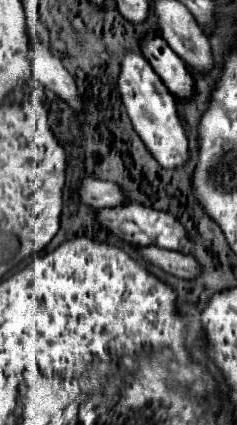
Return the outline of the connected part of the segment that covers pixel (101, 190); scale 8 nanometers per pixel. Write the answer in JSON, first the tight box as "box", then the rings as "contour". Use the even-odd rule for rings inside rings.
{"box":[77,178,123,208],"contour":[[[95,178],[81,180],[77,194],[79,194],[81,202],[91,208],[105,208],[105,206],[123,204],[123,194],[117,184],[95,180]]]}

